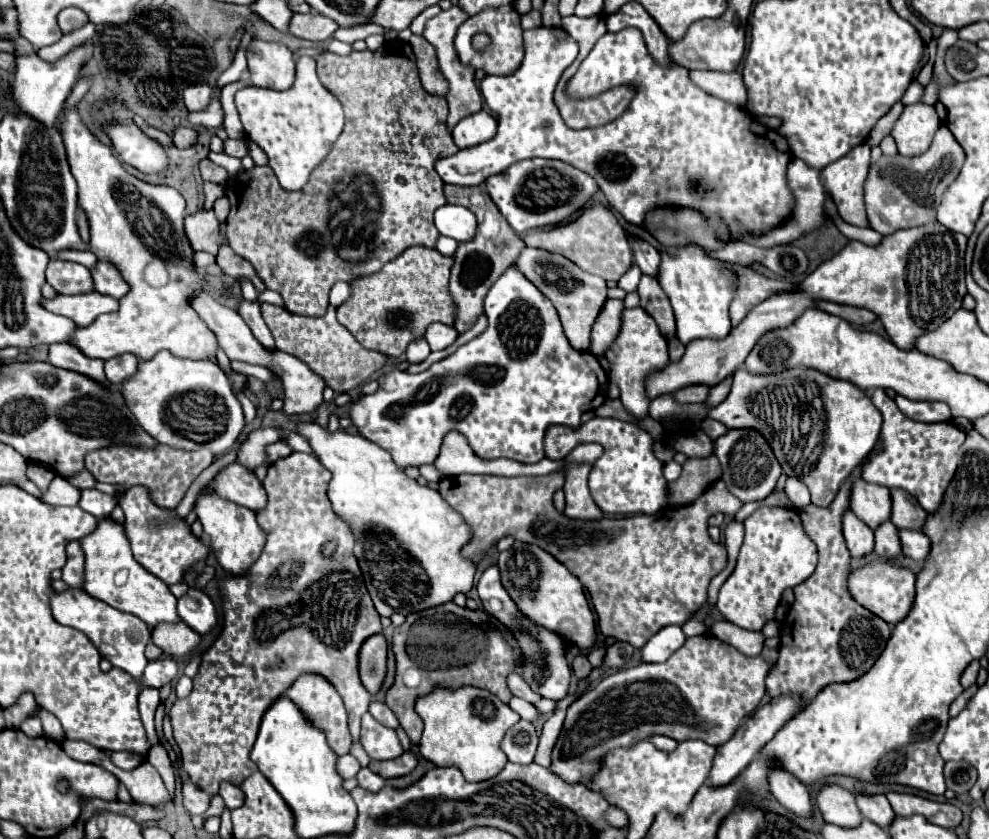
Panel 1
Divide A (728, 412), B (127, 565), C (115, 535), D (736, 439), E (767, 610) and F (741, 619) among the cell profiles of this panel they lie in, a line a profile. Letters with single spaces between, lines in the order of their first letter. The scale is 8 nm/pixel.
A
B C
D
E F

